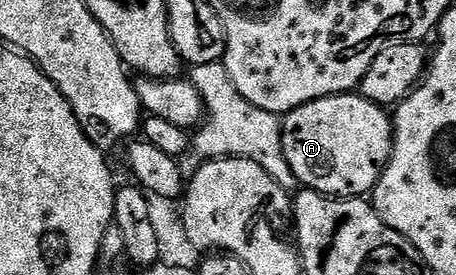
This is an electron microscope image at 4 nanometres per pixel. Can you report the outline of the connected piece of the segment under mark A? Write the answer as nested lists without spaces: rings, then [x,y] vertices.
[[[360,93],[311,101],[284,116],[281,148],[298,184],[320,195],[365,197],[372,192],[393,152],[390,112]]]

